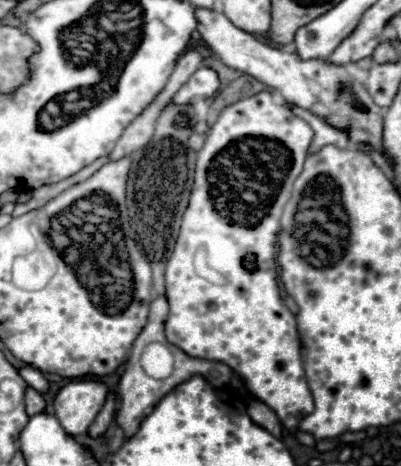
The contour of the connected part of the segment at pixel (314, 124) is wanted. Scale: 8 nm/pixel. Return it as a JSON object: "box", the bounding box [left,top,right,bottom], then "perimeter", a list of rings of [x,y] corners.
{"box":[286,102,350,154],"perimeter":[[[286,102],[286,106],[292,108],[292,112],[296,112],[296,116],[300,116],[304,122],[308,122],[310,128],[314,130],[314,138],[312,138],[312,144],[308,148],[308,154],[316,154],[326,144],[334,144],[338,148],[350,146],[350,138],[348,138],[348,132],[346,130],[340,130],[340,128],[330,126],[322,116],[316,116],[316,114],[312,114],[312,112],[296,106],[296,104]]]}

